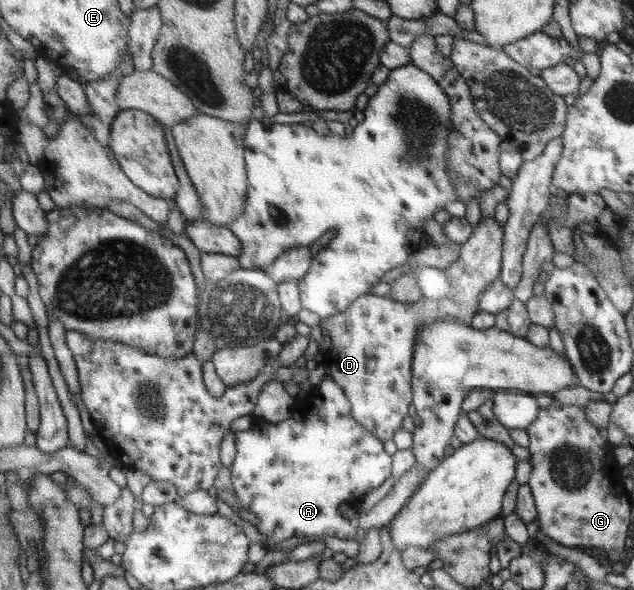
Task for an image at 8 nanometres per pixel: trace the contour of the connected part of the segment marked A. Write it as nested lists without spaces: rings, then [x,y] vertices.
[[[327,374],[314,388],[316,394],[312,402],[304,406],[306,410],[300,422],[296,422],[296,414],[277,423],[253,417],[248,430],[234,432],[235,457],[229,466],[231,485],[240,506],[258,518],[255,528],[266,540],[266,545],[320,535],[340,542],[357,539],[356,524],[343,518],[338,506],[351,496],[365,495],[378,488],[391,476],[391,456],[384,452],[379,438],[352,418],[351,406],[343,390]]]

